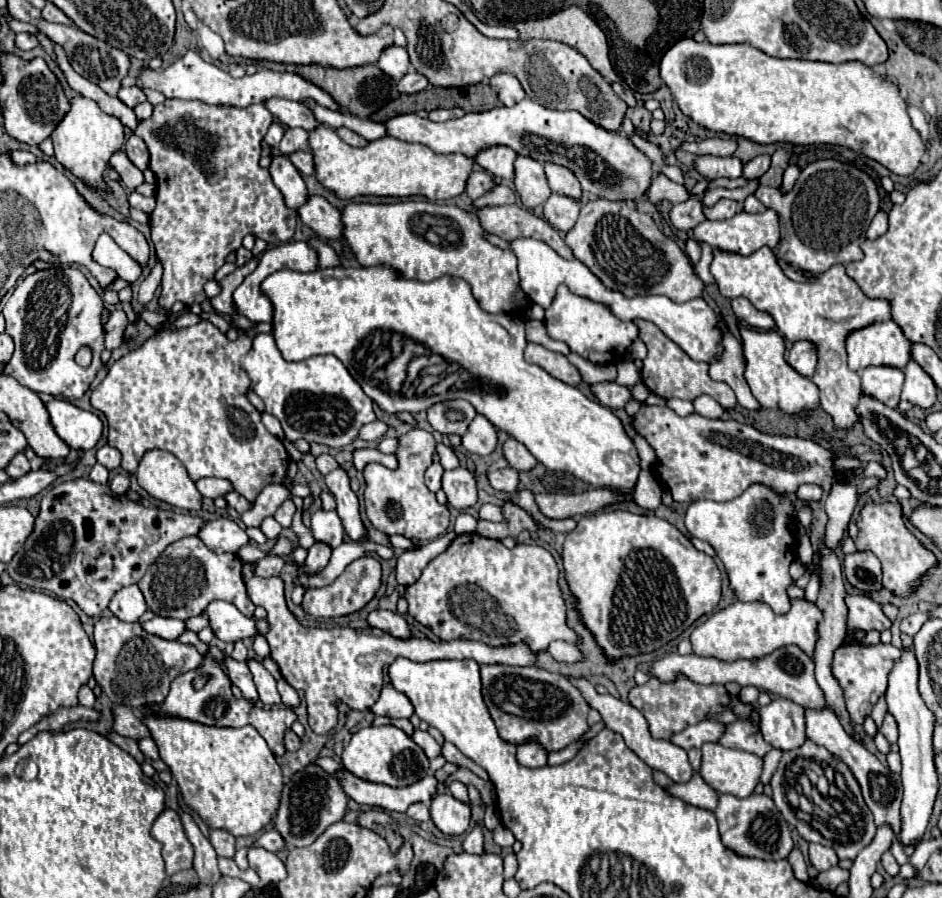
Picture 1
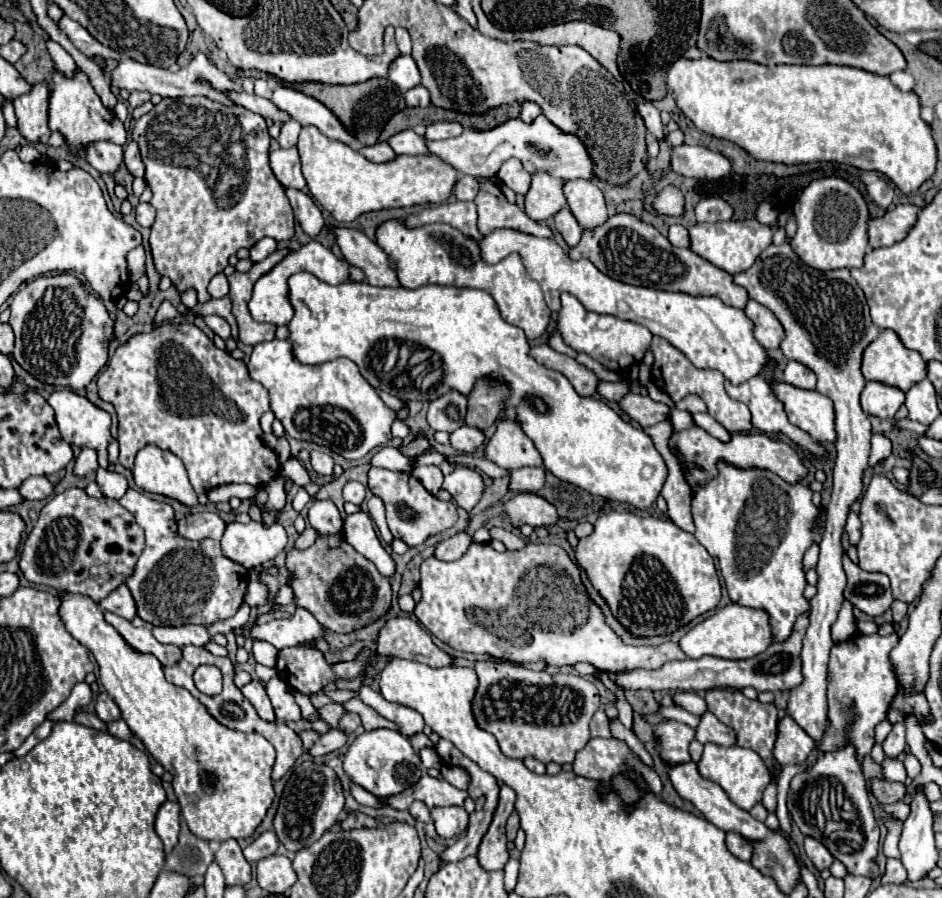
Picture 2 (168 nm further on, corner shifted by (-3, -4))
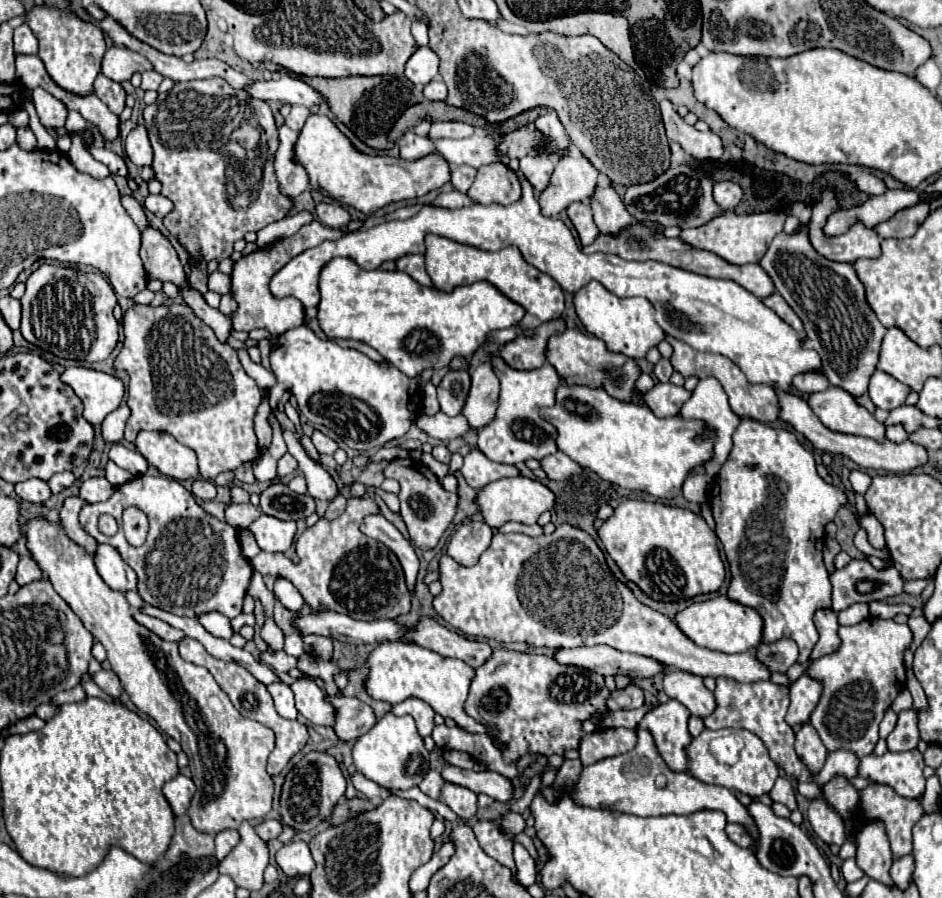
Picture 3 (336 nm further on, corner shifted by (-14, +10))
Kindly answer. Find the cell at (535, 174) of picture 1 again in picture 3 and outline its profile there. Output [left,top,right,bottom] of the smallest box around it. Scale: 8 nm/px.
[539,156,599,216]

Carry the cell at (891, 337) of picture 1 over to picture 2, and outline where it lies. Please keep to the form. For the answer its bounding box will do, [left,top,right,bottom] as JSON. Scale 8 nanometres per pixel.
[862,330,926,392]

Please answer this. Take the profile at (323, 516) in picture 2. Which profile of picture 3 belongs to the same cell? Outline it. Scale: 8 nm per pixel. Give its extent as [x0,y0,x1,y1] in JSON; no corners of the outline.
[281,425,337,500]

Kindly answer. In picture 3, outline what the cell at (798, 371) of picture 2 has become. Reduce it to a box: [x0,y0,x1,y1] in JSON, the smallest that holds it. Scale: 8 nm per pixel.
[793,374,829,396]

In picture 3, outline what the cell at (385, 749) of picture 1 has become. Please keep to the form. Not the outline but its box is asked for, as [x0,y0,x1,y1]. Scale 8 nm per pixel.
[353,714,429,790]

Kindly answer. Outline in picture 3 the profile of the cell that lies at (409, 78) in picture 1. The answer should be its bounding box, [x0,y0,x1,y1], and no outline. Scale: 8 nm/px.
[423,80,447,100]

